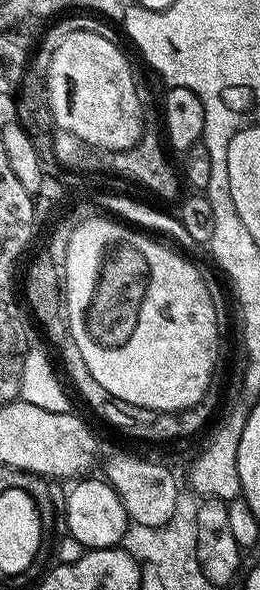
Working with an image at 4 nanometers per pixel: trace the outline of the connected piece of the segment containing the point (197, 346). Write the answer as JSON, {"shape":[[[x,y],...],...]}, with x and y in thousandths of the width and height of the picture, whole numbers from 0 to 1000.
{"shape":[[[385,361],[369,363],[377,364],[358,371],[312,369],[308,380],[277,390],[269,415],[254,422],[246,502],[262,519],[269,564],[285,571],[285,585],[300,585],[300,593],[315,597],[315,605],[331,612],[331,625],[346,625],[362,646],[377,646],[377,653],[392,653],[408,666],[423,666],[465,683],[554,688],[588,700],[708,700],[777,681],[800,654],[823,647],[827,636],[815,634],[831,629],[831,607],[846,602],[846,541],[831,536],[831,514],[815,508],[815,493],[800,488],[796,476],[769,468],[765,456],[731,441],[704,439],[708,432],[688,424],[658,425],[642,419],[650,417],[642,410],[612,412],[612,403],[488,376],[450,375],[442,369],[404,368]]]}

